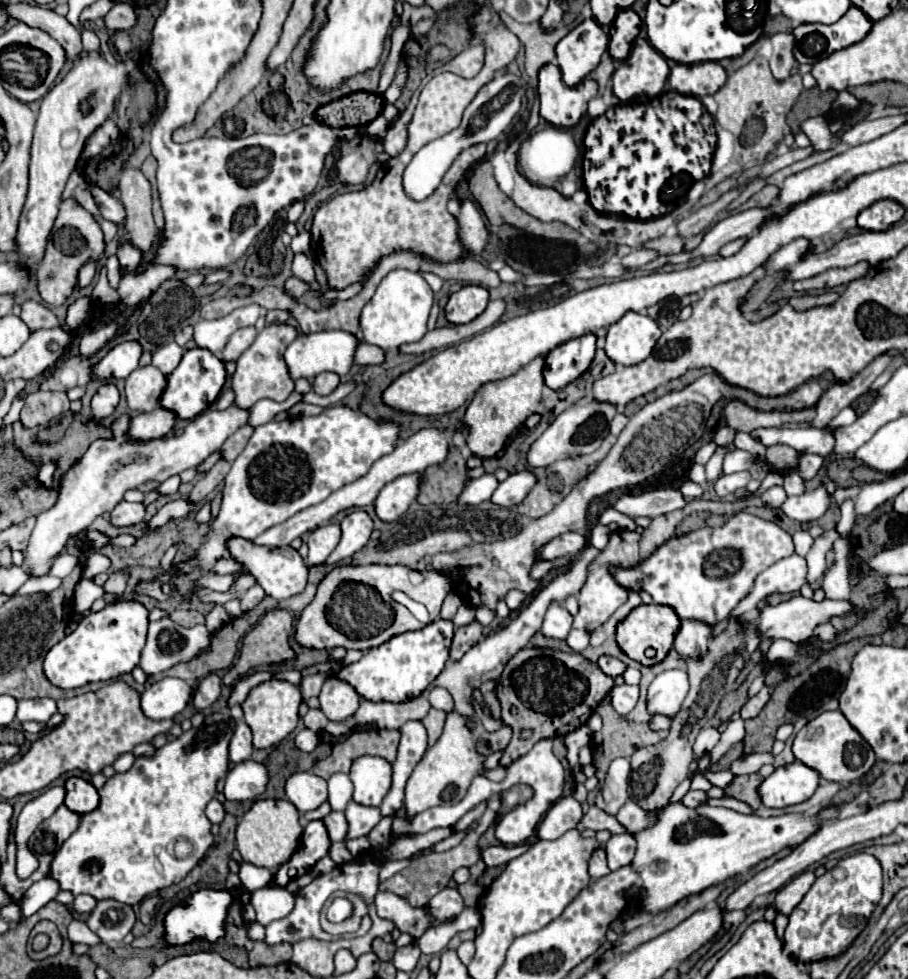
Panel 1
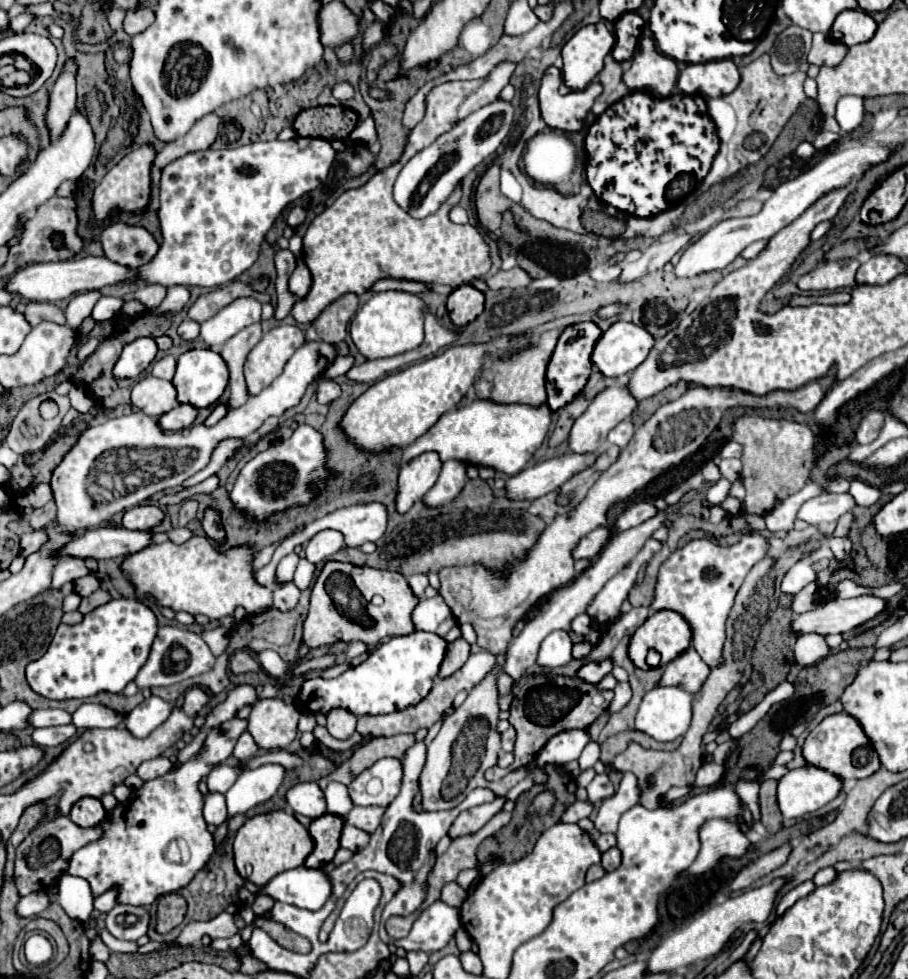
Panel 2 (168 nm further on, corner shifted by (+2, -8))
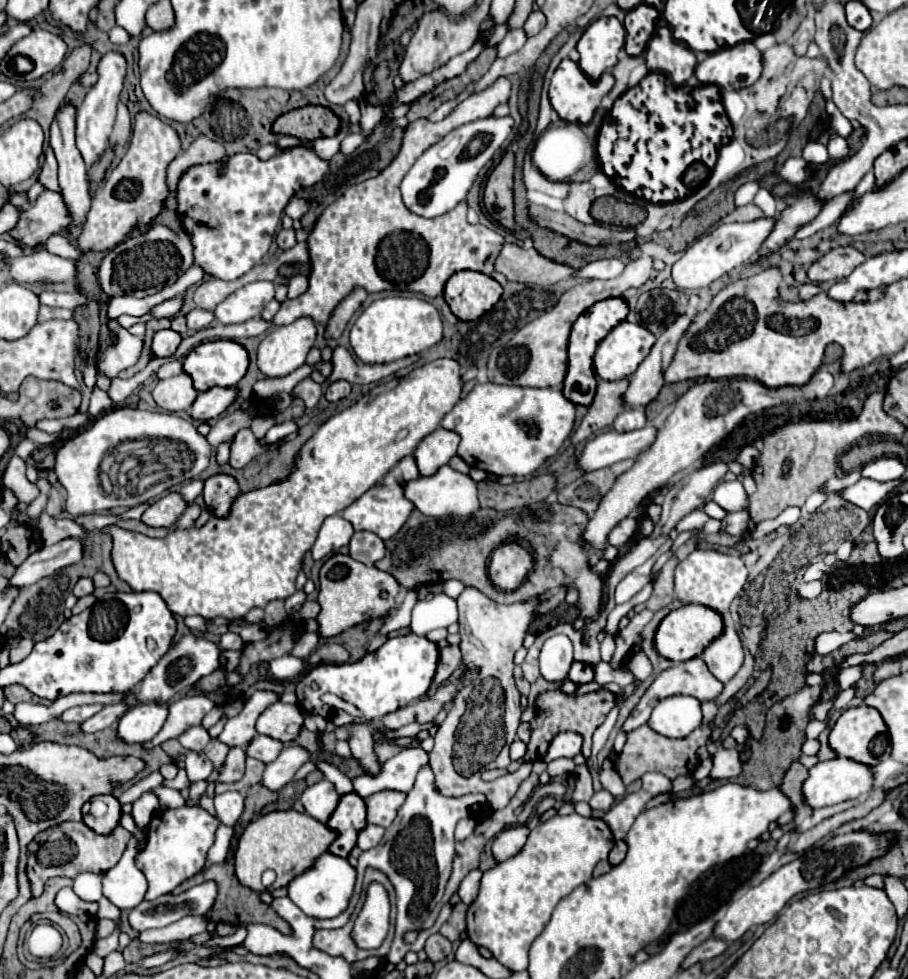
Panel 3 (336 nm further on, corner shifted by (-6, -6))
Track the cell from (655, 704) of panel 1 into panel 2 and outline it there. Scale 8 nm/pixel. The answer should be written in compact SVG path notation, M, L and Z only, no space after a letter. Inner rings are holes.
M656 686L642 698L636 730L646 732L654 740L670 742L682 736L690 726L692 694L676 686Z

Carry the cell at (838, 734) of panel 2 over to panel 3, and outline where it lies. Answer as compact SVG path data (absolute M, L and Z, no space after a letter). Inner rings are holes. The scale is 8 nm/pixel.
M858 706L858 708L848 708L842 712L838 722L834 724L830 732L830 746L838 756L876 766L882 758L884 752L890 752L890 738L888 738L888 728L876 708L870 706Z

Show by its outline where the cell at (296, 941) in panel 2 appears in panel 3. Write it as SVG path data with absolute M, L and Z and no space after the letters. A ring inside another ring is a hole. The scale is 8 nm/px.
M228 858L228 860L222 862L222 864L208 866L206 872L202 872L202 874L192 876L190 880L186 880L186 886L194 886L196 882L206 880L206 878L218 882L218 898L216 898L214 910L206 916L208 920L212 920L212 922L228 922L228 924L232 924L232 926L250 924L250 922L260 922L260 924L274 926L274 928L278 928L278 930L284 932L284 934L290 932L288 924L286 924L286 922L284 922L284 920L282 920L282 918L280 918L268 904L264 904L264 902L258 898L258 894L256 894L254 890L250 890L250 888L246 888L246 886L242 886L242 884L238 882L238 878L234 876L234 864L232 864L232 858Z

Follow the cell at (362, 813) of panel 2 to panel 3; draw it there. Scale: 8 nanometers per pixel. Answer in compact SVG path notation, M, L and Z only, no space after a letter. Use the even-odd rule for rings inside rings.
M382 790L380 794L372 794L372 798L366 798L368 824L378 824L388 828L396 818L400 806L404 804L404 798L406 794L400 794L396 790Z

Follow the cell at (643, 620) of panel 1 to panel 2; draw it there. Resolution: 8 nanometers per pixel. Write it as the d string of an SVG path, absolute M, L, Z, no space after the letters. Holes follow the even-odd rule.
M660 610L648 616L646 622L632 634L628 644L628 656L634 666L646 670L646 654L650 648L654 648L662 654L664 666L688 648L690 636L690 626L680 614L672 610Z

